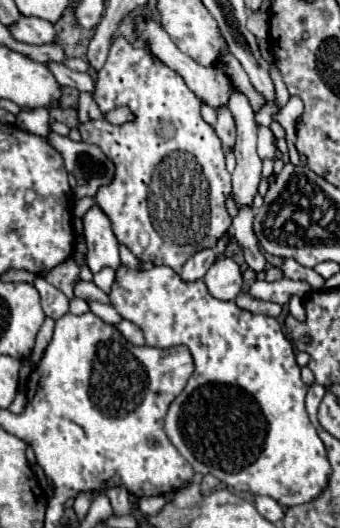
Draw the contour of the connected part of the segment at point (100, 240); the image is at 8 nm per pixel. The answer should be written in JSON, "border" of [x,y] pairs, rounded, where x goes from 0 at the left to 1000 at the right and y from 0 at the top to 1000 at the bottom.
{"border":[[[274,386],[244,409],[244,432],[250,432],[256,466],[262,466],[256,500],[268,515],[279,519],[309,504],[344,511],[356,500],[350,470],[344,470],[350,458],[326,436],[326,417],[285,386]]]}

